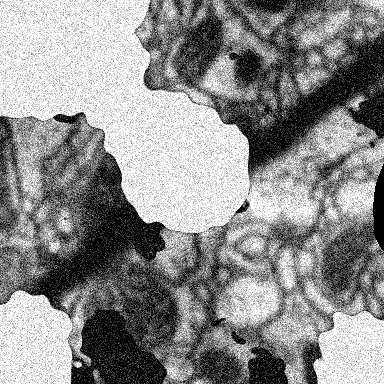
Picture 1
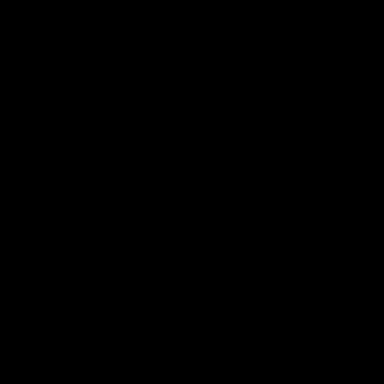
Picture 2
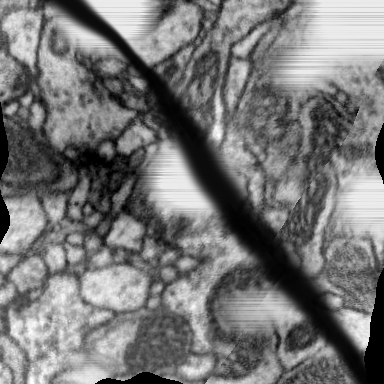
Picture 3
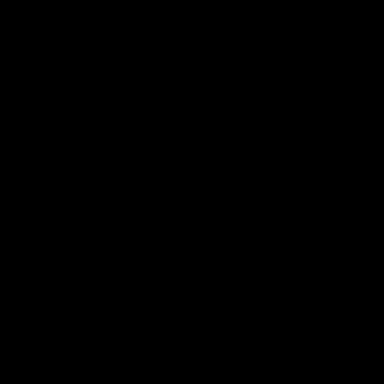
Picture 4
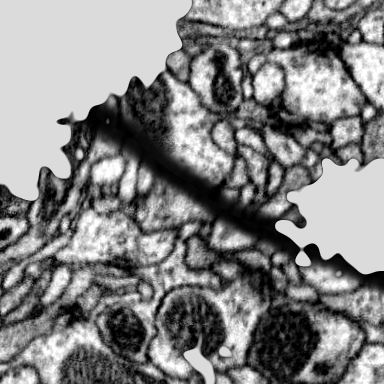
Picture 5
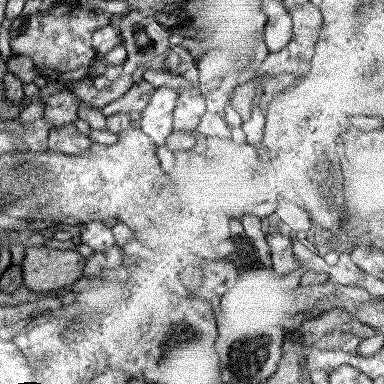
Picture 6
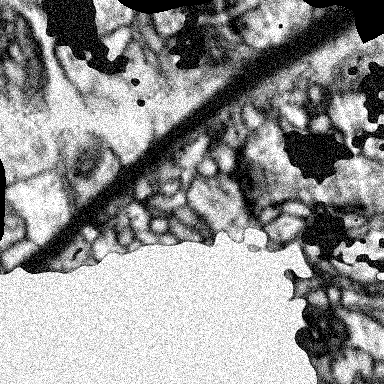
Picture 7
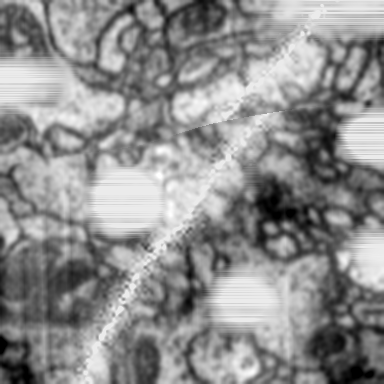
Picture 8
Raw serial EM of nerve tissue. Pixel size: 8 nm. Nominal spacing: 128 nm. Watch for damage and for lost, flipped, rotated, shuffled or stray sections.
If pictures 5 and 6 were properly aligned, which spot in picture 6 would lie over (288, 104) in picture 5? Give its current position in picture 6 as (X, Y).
(75, 57)

